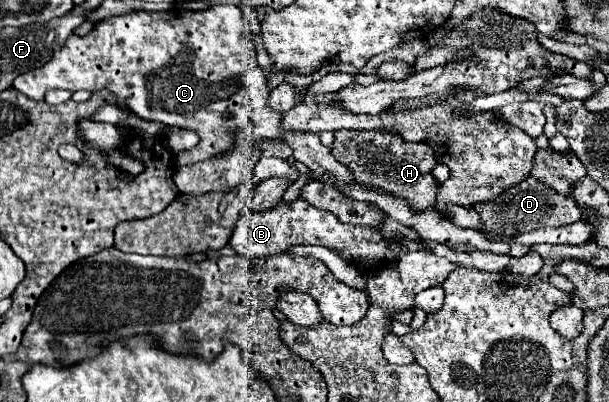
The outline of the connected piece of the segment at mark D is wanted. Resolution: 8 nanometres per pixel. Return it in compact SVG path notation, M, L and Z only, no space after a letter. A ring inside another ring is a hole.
M533 176L509 188L509 192L501 194L493 204L477 204L475 210L479 212L483 222L483 232L489 234L489 238L531 232L543 226L567 226L583 218L581 208L577 208L577 202L571 196L561 196L553 192L553 188L547 188Z

